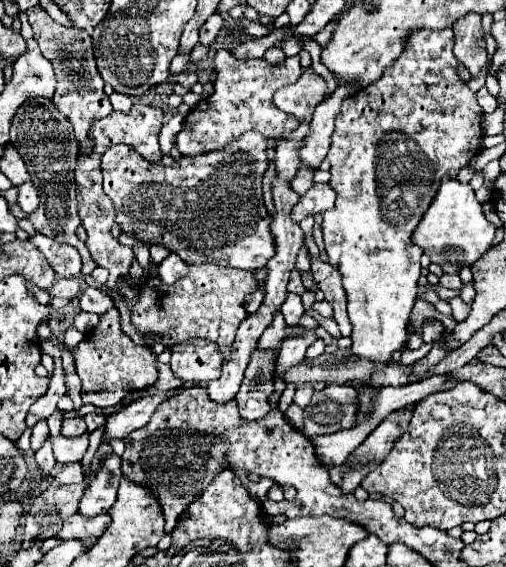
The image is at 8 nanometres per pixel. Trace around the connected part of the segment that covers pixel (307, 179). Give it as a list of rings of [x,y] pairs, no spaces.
[[[299,169],[297,171],[297,177],[293,181],[293,189],[299,193],[299,195],[305,195],[305,191],[313,185],[313,173],[307,173],[307,169]]]

